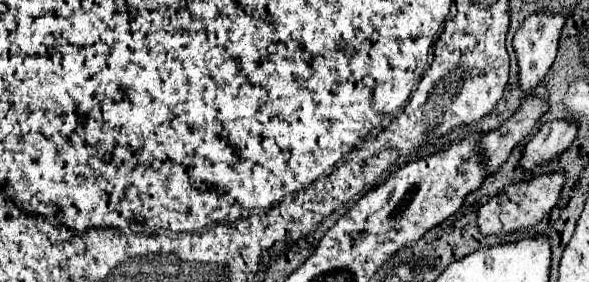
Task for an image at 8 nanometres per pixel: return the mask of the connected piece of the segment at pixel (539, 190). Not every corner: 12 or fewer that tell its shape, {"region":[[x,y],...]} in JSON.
{"region":[[565,172],[505,186],[479,208],[481,232],[535,226],[557,204]]}

